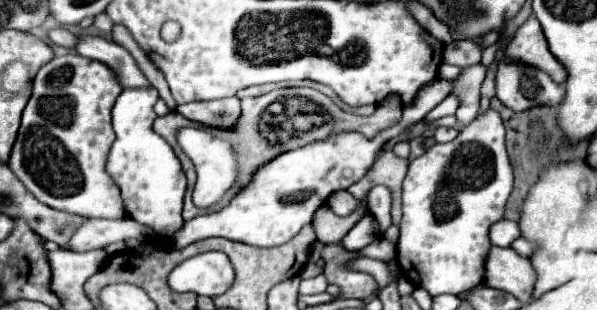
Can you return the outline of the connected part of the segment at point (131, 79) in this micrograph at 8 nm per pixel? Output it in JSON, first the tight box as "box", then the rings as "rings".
{"box":[76,35,150,89],"rings":[[[94,35],[82,37],[76,45],[76,53],[108,65],[116,73],[116,79],[124,89],[128,89],[128,87],[150,87],[150,81],[138,69],[132,55],[126,49],[122,49],[120,45],[116,45],[104,37],[94,37]]]}

